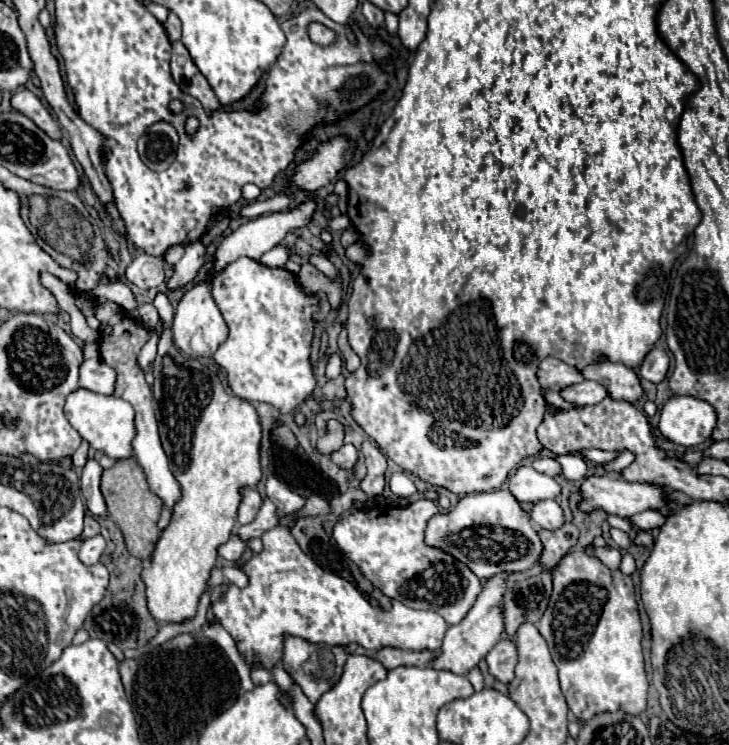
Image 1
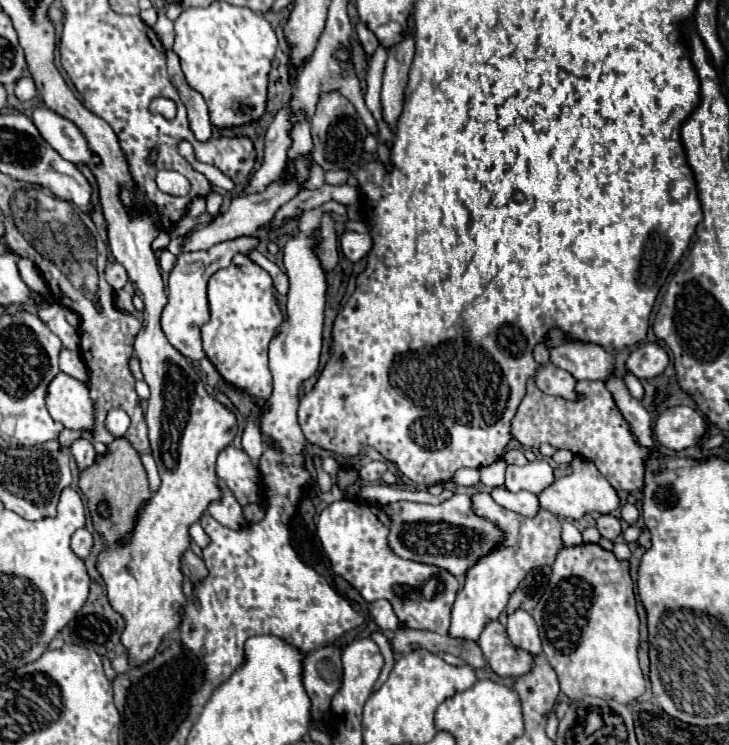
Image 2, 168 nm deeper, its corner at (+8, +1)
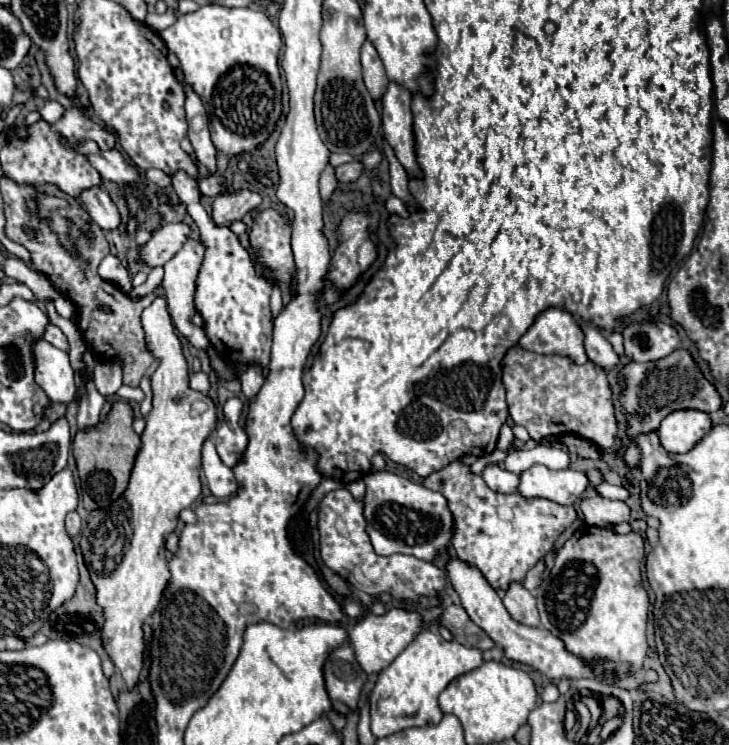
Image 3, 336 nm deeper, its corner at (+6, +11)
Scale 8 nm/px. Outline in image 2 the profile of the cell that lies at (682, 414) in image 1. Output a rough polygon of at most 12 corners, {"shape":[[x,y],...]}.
{"shape":[[667,407],[657,441],[673,451],[695,447],[707,425],[693,407]]}

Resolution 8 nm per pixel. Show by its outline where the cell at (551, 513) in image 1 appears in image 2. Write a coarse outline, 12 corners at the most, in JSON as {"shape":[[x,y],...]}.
{"shape":[[505,487],[491,497],[505,509],[523,517],[541,511],[537,495],[529,491],[511,493]]}

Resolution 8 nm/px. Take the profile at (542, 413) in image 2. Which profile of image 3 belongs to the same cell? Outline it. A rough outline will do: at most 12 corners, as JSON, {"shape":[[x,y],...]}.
{"shape":[[503,357],[513,423],[615,447],[605,371],[593,361]]}

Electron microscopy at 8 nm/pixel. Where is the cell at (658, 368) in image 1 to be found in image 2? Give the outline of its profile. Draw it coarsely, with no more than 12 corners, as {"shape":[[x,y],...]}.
{"shape":[[657,343],[631,351],[627,369],[637,379],[665,371],[669,357]]}

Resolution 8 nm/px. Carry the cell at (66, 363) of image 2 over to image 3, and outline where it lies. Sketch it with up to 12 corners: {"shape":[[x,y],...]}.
{"shape":[[49,323],[43,339],[67,351],[67,337],[57,325]]}

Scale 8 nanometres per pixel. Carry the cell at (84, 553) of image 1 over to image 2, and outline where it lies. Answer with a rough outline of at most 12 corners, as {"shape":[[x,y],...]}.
{"shape":[[77,529],[71,537],[71,549],[85,559],[93,549],[93,535]]}

